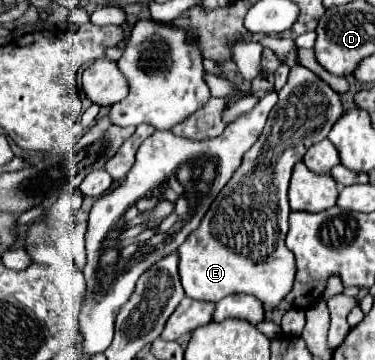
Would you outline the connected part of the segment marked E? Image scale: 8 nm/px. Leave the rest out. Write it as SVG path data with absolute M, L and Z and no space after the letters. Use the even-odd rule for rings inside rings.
M294 66L290 70L288 82L282 90L278 90L278 104L272 108L268 122L256 140L256 144L244 154L240 170L234 172L232 180L220 190L210 210L202 218L200 226L186 238L186 242L178 248L180 252L180 278L188 298L218 302L228 294L252 294L262 300L264 306L278 306L286 294L292 290L296 264L294 254L286 248L284 238L288 232L288 182L296 162L302 160L306 150L324 140L334 126L334 122L342 116L344 108L340 102L340 94L334 92L324 80L312 74L308 68Z

